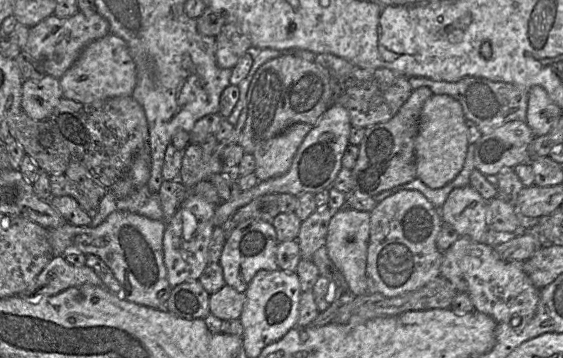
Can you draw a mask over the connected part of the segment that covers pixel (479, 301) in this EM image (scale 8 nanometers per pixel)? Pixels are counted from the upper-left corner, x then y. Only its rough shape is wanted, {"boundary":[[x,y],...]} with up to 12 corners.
{"boundary":[[459,237],[440,276],[497,323],[525,326],[540,289],[524,261]]}

